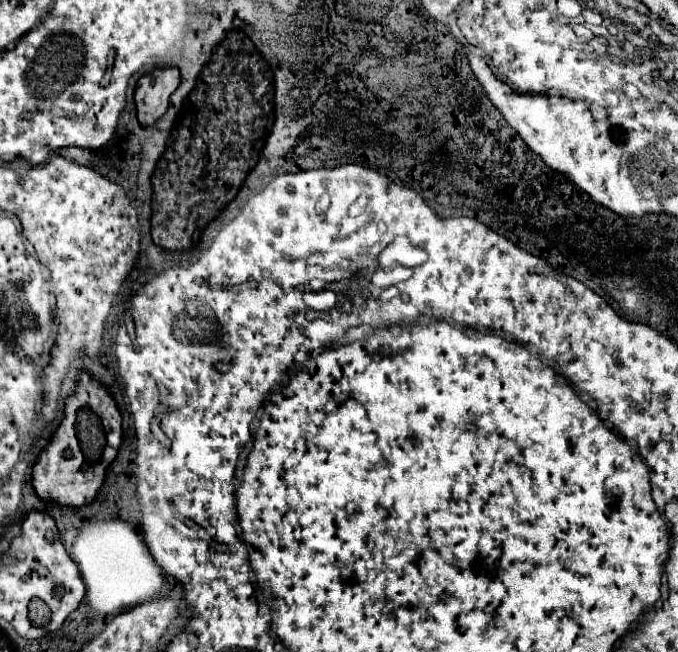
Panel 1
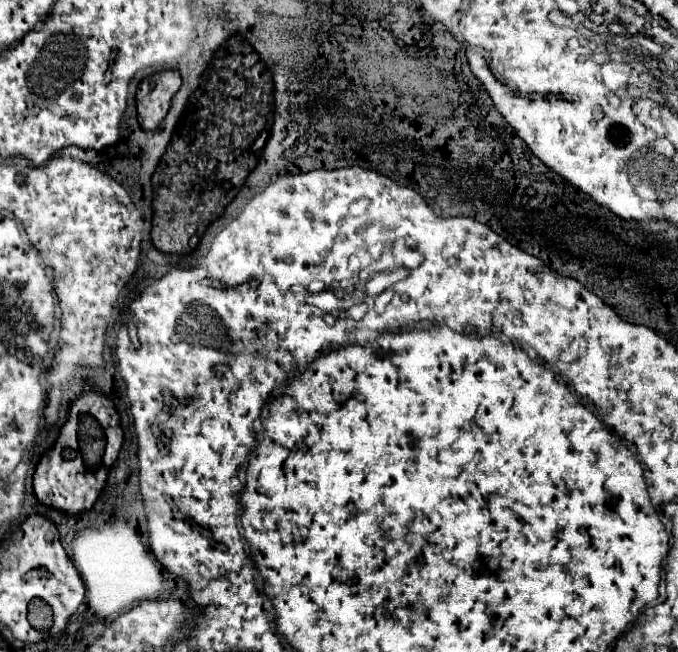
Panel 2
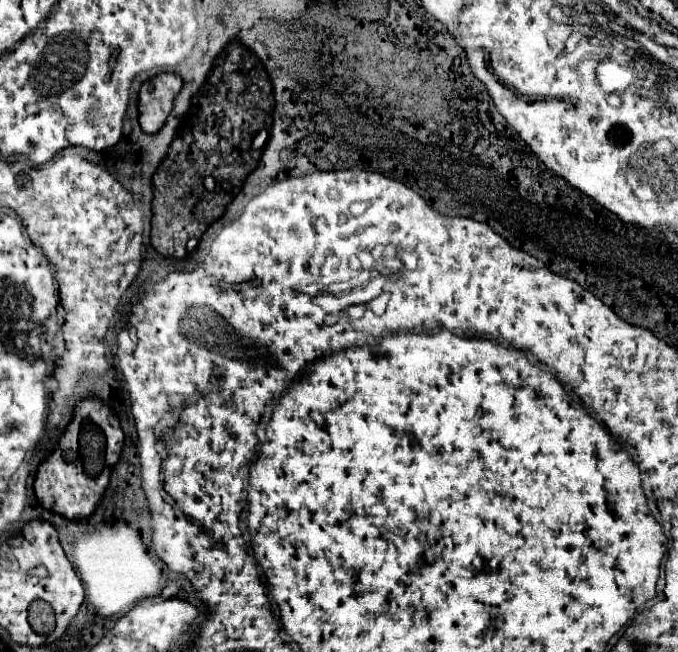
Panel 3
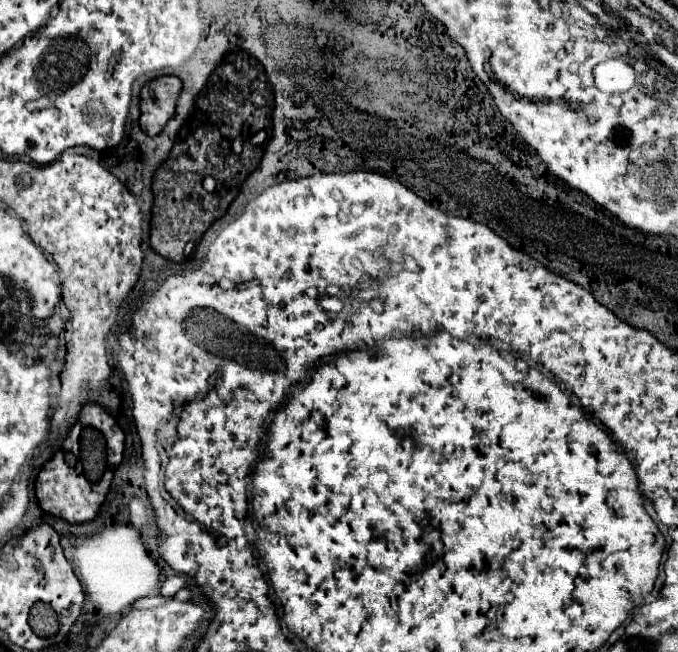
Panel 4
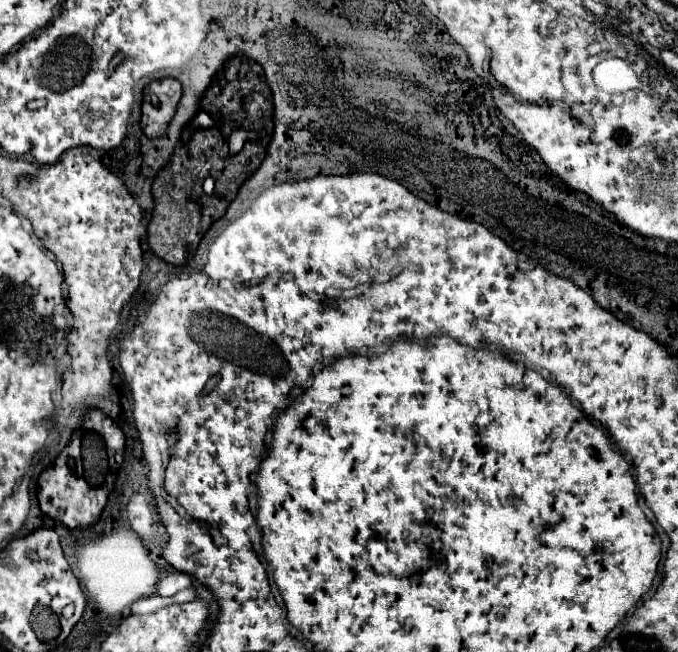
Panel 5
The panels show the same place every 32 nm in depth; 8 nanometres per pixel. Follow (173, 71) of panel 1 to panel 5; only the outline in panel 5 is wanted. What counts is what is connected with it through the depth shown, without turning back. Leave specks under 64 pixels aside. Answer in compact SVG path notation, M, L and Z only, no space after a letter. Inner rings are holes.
M174 78L154 80L144 88L142 130L148 138L160 138L166 134L168 124L176 114L180 98L182 86Z

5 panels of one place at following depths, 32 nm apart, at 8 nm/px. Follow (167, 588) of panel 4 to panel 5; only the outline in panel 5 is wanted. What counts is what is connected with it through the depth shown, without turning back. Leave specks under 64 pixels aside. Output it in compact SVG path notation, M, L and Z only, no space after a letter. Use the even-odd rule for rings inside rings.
M171 573L162 579L158 584L158 593L163 597L172 597L179 591L194 588L192 586L192 578L184 573Z

